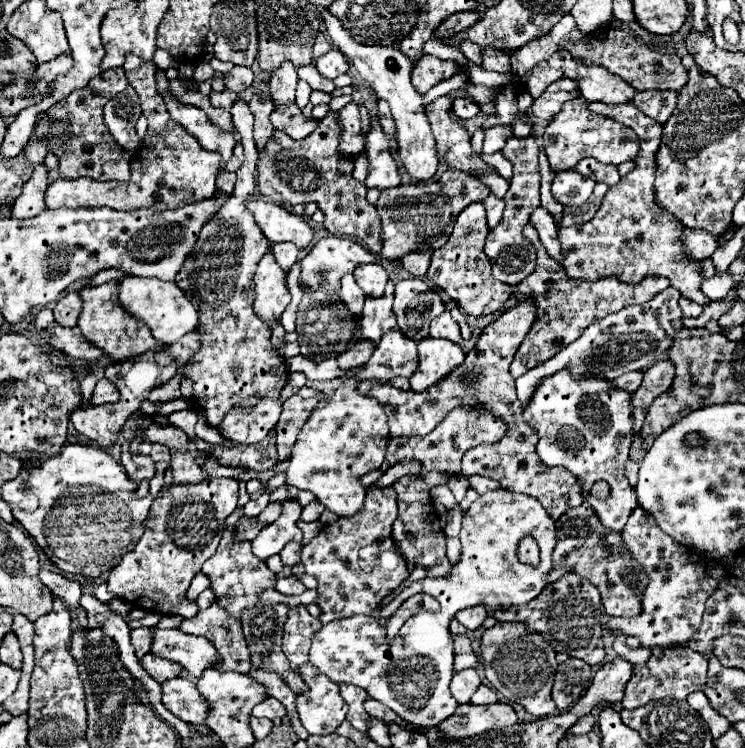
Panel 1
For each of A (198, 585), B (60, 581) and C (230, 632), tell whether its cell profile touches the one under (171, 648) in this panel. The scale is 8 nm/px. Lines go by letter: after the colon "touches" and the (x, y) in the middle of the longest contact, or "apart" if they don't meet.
A: apart
B: apart
C: touches (206, 639)

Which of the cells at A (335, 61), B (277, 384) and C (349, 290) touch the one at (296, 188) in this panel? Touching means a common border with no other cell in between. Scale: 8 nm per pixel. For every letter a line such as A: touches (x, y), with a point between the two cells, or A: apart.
A: apart
B: touches (257, 172)
C: apart

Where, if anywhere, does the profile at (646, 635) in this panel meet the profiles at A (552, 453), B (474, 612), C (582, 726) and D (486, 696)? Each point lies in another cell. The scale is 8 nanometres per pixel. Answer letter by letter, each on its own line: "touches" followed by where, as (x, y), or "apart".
A: touches (628, 518)
B: apart
C: apart
D: apart

